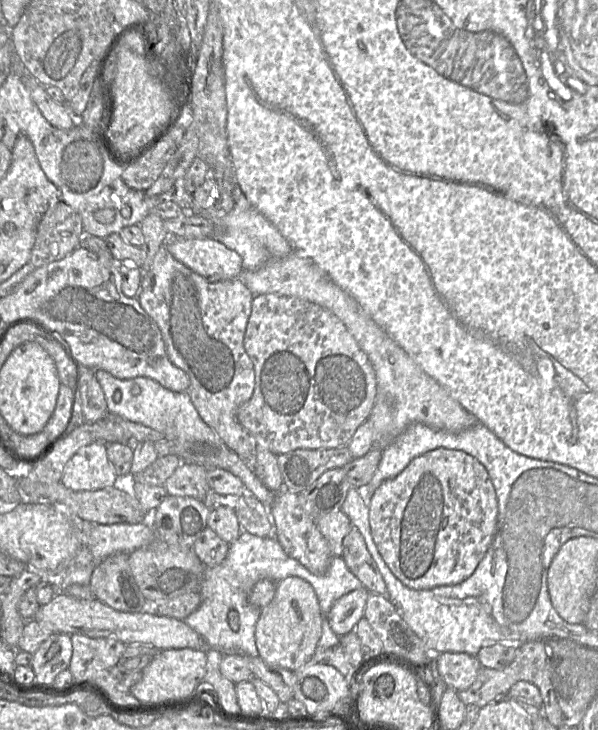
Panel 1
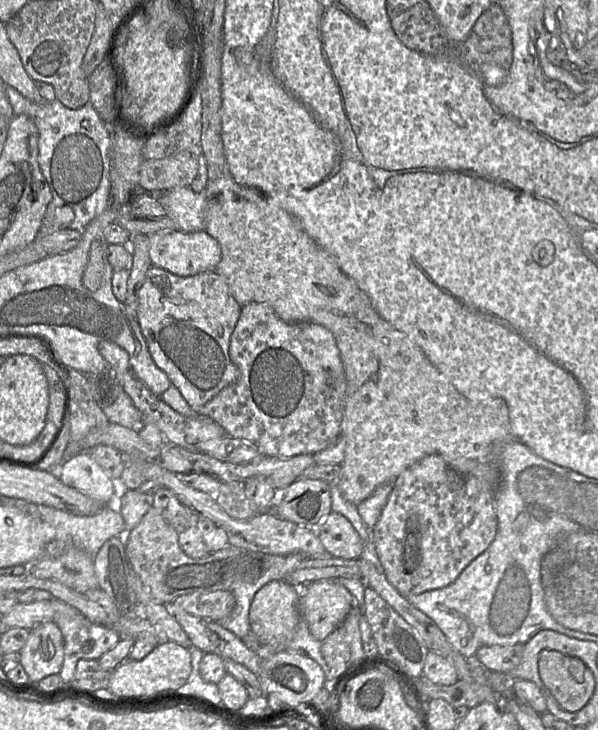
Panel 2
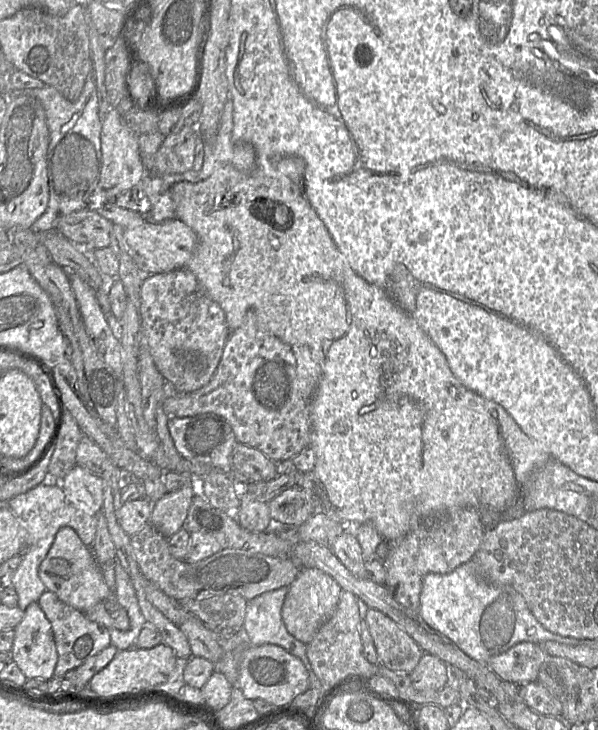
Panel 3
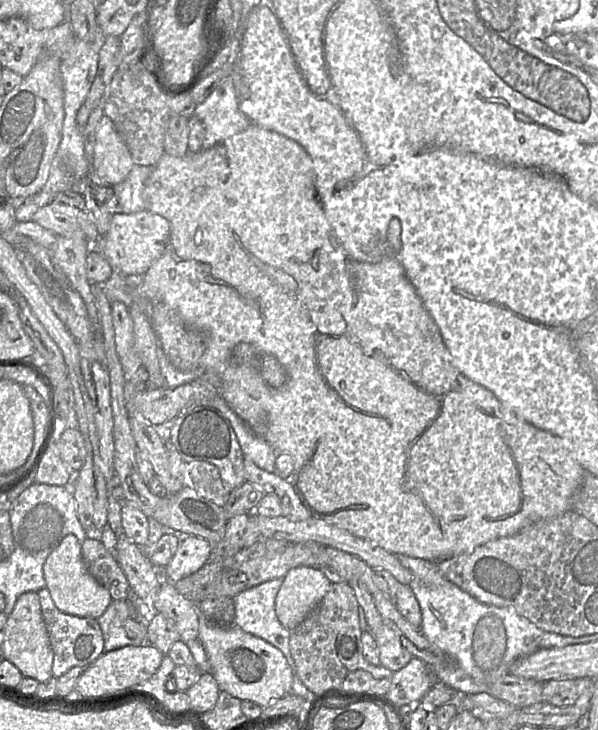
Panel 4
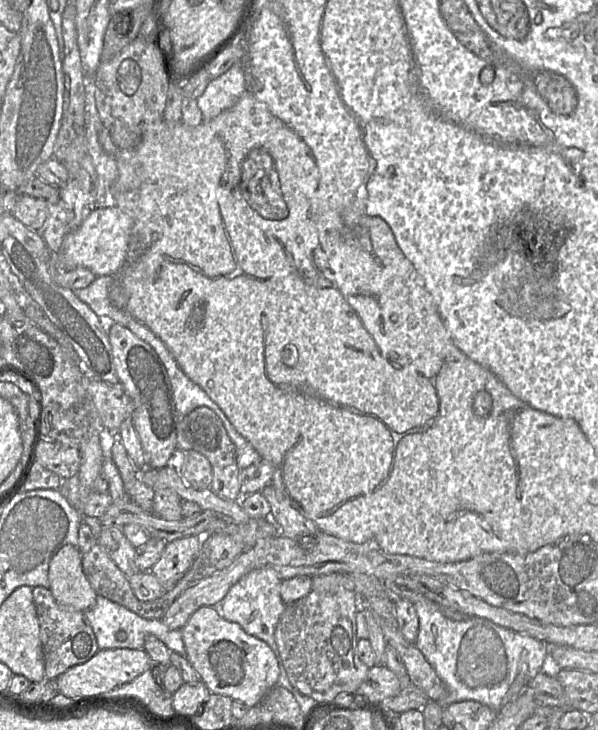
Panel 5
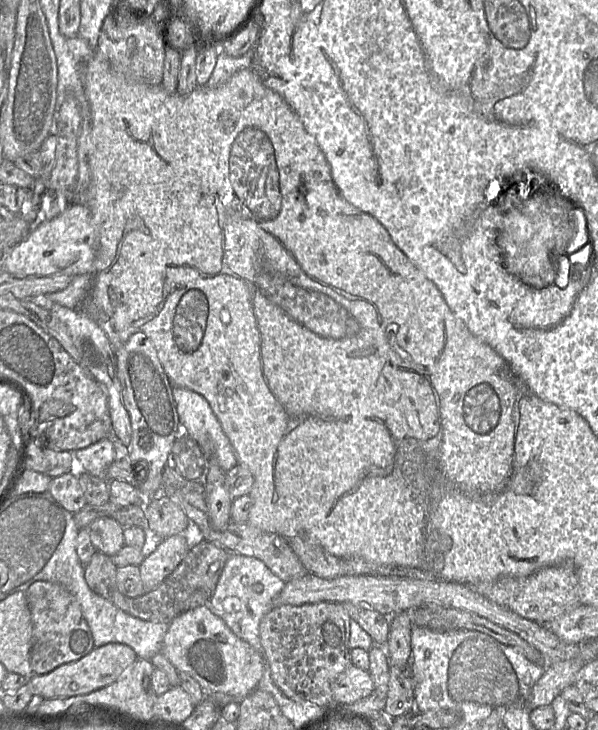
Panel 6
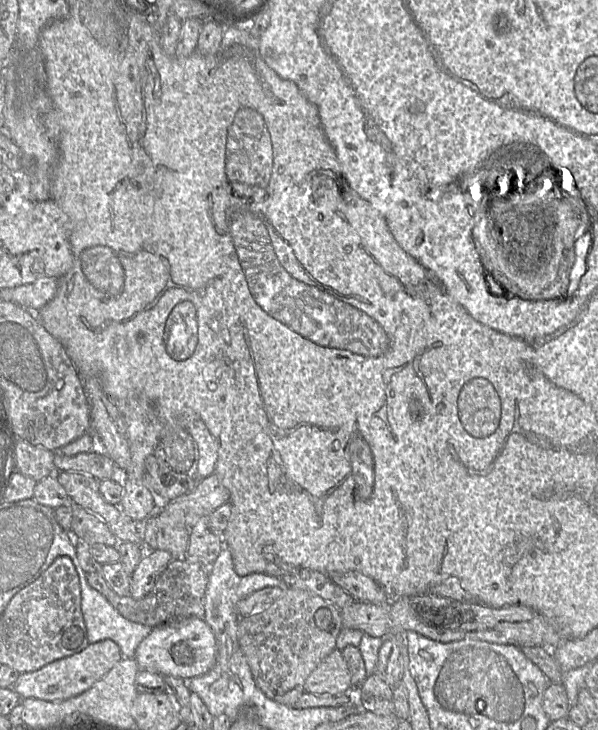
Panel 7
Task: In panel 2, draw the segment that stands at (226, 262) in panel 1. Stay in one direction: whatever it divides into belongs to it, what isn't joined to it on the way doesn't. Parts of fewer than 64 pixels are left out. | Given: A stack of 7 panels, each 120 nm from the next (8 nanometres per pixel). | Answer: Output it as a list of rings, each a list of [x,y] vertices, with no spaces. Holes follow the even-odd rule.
[[[175,230],[153,233],[148,236],[152,265],[179,276],[192,276],[201,272],[214,271],[221,260],[219,243],[204,230],[196,232]]]

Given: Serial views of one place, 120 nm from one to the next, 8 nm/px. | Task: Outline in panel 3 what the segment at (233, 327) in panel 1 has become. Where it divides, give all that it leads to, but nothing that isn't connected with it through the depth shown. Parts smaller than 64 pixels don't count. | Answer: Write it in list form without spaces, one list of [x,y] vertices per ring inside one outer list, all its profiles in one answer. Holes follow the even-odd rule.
[[[186,269],[144,274],[139,314],[153,361],[178,393],[194,392],[208,384],[220,362],[230,329],[223,309],[203,291],[196,276]]]

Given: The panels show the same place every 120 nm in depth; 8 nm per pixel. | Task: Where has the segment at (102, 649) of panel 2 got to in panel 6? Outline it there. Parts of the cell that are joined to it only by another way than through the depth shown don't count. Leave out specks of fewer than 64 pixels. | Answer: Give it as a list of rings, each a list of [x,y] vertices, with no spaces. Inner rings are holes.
[[[36,581],[25,591],[32,619],[30,663],[34,675],[44,675],[58,666],[79,660],[94,649],[90,628],[75,597],[62,585]]]

